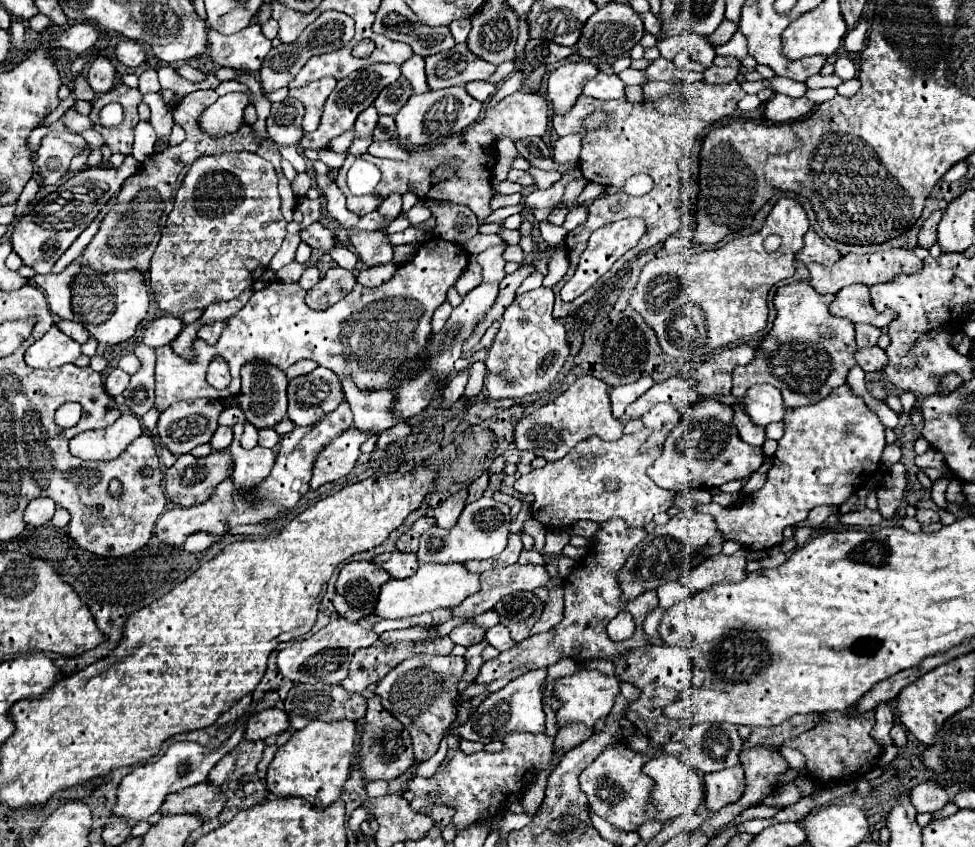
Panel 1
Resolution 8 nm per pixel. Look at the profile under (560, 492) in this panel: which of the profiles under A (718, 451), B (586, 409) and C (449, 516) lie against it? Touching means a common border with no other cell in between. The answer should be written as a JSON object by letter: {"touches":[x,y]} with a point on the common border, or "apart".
{"A":{"touches":[654,481]},"B":{"touches":[582,441]},"C":"apart"}

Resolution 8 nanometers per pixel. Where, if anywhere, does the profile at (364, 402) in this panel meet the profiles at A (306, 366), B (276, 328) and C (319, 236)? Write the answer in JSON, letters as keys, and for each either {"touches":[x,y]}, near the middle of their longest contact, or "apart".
{"A":"apart","B":{"touches":[363,388]},"C":"apart"}

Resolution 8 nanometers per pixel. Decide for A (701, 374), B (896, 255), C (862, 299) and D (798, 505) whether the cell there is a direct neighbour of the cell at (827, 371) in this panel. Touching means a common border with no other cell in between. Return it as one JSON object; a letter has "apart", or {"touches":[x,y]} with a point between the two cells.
{"A":{"touches":[739,365]},"B":{"touches":[818,291]},"C":{"touches":[838,316]},"D":{"touches":[819,400]}}

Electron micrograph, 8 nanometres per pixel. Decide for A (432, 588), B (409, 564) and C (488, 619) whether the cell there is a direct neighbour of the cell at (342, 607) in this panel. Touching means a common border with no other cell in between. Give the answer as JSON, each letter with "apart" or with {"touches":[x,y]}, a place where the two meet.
{"A":{"touches":[379,594]},"B":{"touches":[382,568]},"C":"apart"}

